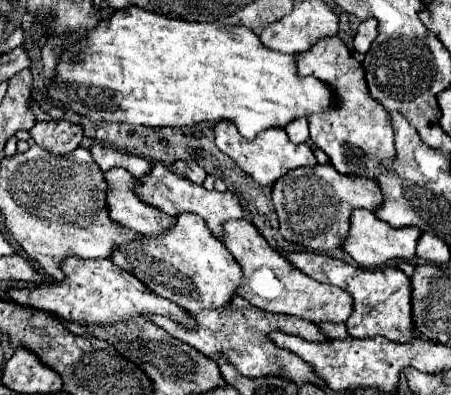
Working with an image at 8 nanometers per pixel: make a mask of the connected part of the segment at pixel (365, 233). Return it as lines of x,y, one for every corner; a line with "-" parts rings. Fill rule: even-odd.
356,209
350,217
350,229
348,237
344,237
342,249
360,265
368,269
376,269
388,263
388,259
412,259
416,255
416,241
420,237
418,227
404,227
404,229
392,229
388,223
380,221
372,211

